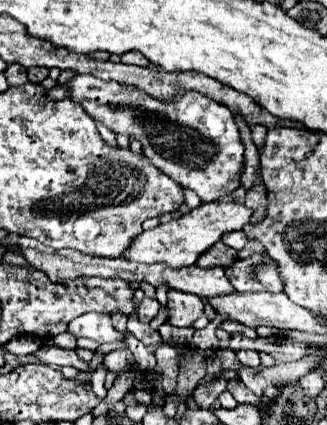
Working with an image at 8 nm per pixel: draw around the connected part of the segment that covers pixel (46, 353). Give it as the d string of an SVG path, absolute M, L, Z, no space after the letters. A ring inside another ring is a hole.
M42 346L40 350L36 350L36 356L40 362L44 364L50 364L50 366L72 366L72 368L78 368L82 372L90 370L90 364L82 362L76 354L76 350L62 350L62 348L54 348L54 346Z

